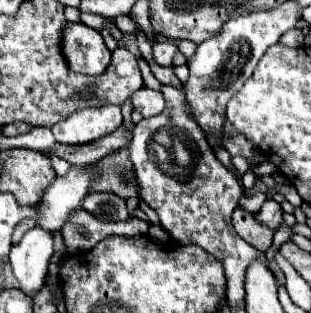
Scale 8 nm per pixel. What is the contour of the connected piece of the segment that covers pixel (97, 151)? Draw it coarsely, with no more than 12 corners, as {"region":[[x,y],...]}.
{"region":[[115,133],[87,145],[53,145],[57,155],[71,165],[89,165],[121,149],[131,133]]}

